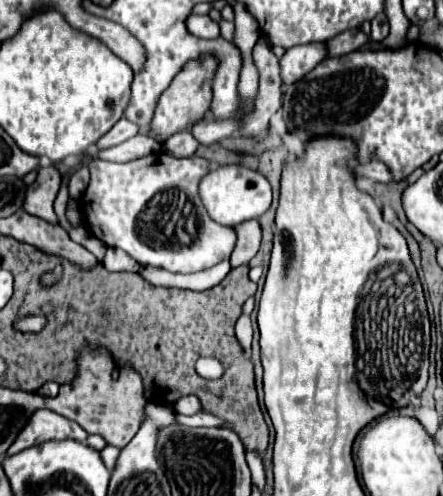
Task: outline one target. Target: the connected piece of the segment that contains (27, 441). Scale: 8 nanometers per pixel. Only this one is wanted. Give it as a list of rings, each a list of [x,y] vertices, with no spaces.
[[[37,409],[23,427],[23,431],[19,431],[11,449],[7,449],[7,455],[15,455],[27,447],[39,445],[49,439],[69,439],[69,437],[75,441],[85,441],[87,433],[75,421],[67,421],[67,417],[57,415],[55,411]]]

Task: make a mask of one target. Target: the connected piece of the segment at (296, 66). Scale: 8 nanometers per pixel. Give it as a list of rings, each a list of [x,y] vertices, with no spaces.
[[[311,43],[311,45],[295,45],[287,49],[281,57],[281,79],[291,85],[305,77],[311,69],[315,69],[327,57],[327,43]]]

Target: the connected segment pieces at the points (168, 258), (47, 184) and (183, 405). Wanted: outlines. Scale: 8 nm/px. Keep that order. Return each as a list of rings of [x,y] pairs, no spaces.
[[[151,153],[147,157],[127,163],[91,159],[89,171],[91,171],[91,183],[83,193],[79,207],[85,219],[85,227],[107,247],[123,249],[143,267],[147,265],[161,267],[171,273],[203,271],[221,263],[223,259],[229,259],[229,255],[233,253],[237,241],[235,229],[215,223],[199,199],[199,183],[209,173],[207,159],[201,157],[177,159],[167,153]]]
[[[53,165],[41,167],[37,181],[27,189],[25,211],[55,225],[57,217],[55,217],[55,211],[53,211],[53,201],[55,201],[59,187],[61,187],[59,169],[53,167]]]
[[[185,395],[177,401],[177,411],[181,411],[183,415],[195,415],[199,413],[203,407],[201,407],[201,401],[195,397],[195,395]]]

